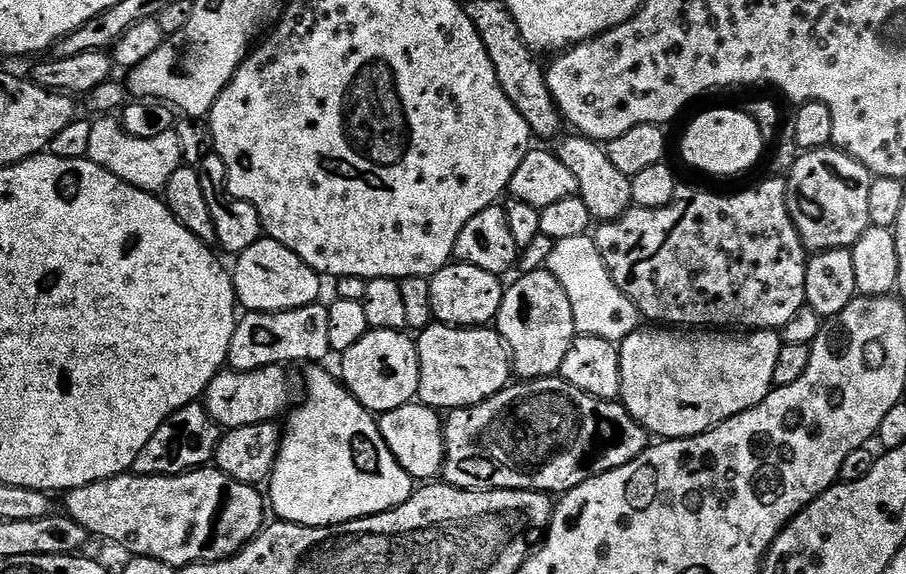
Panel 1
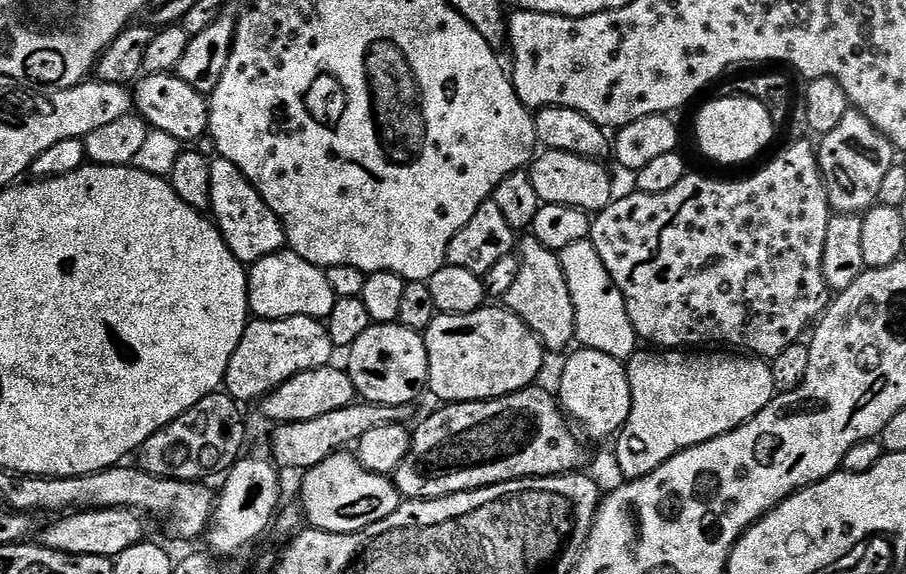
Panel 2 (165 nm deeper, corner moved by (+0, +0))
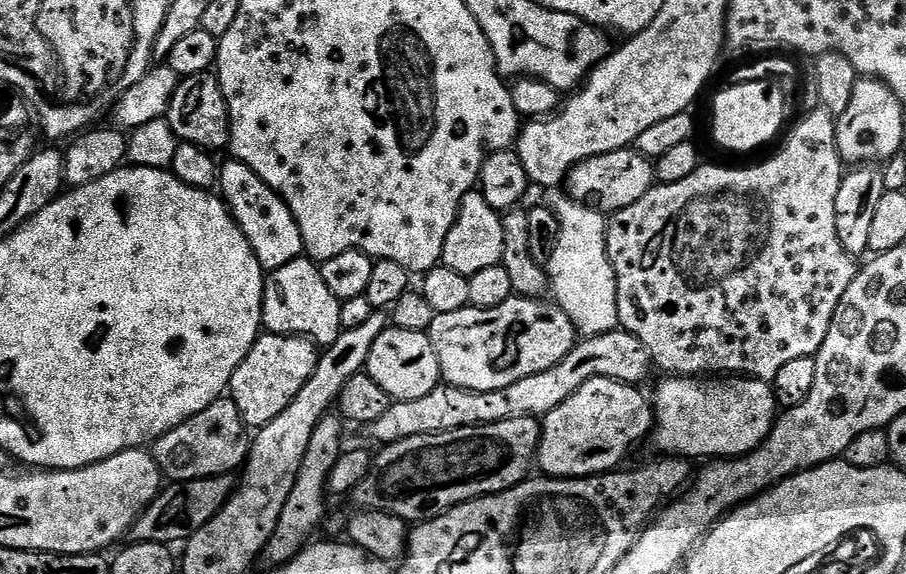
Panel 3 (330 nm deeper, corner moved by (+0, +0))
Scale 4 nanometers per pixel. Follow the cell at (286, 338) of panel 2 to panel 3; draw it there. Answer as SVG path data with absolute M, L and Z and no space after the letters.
M261 335L250 354L246 354L238 366L230 385L230 398L238 406L245 425L259 430L274 422L274 418L278 418L278 414L294 402L298 390L306 386L310 374L314 374L317 359L317 345L303 336Z

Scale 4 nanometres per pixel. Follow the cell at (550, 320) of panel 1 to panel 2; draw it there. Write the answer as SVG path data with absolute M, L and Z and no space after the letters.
M530 234L519 241L518 255L518 278L514 278L514 286L510 286L502 298L503 307L522 318L522 322L526 322L526 326L549 353L560 352L568 343L573 343L576 335L574 302L570 298L570 286L566 286L566 274L562 274L560 257Z

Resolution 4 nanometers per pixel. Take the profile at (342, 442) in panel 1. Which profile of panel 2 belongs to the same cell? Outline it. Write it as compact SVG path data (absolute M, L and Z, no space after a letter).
M348 450L336 451L321 464L303 473L304 481L300 484L298 504L302 509L303 519L311 527L321 528L323 532L357 532L374 522L382 522L382 518L390 518L390 514L394 514L394 510L398 510L398 506L402 503L401 494L389 477L366 470L359 459L353 453L351 456L350 453L351 451Z

